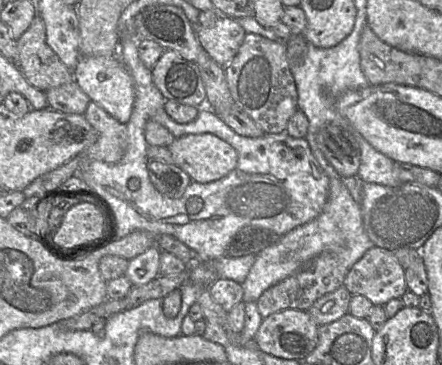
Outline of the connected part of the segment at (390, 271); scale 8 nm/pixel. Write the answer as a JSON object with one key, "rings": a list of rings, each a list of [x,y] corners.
{"rings":[[[372,247],[350,268],[345,280],[344,287],[352,295],[363,295],[369,299],[373,305],[384,306],[391,299],[400,299],[408,290],[405,280],[405,269],[398,259],[386,249]]]}

